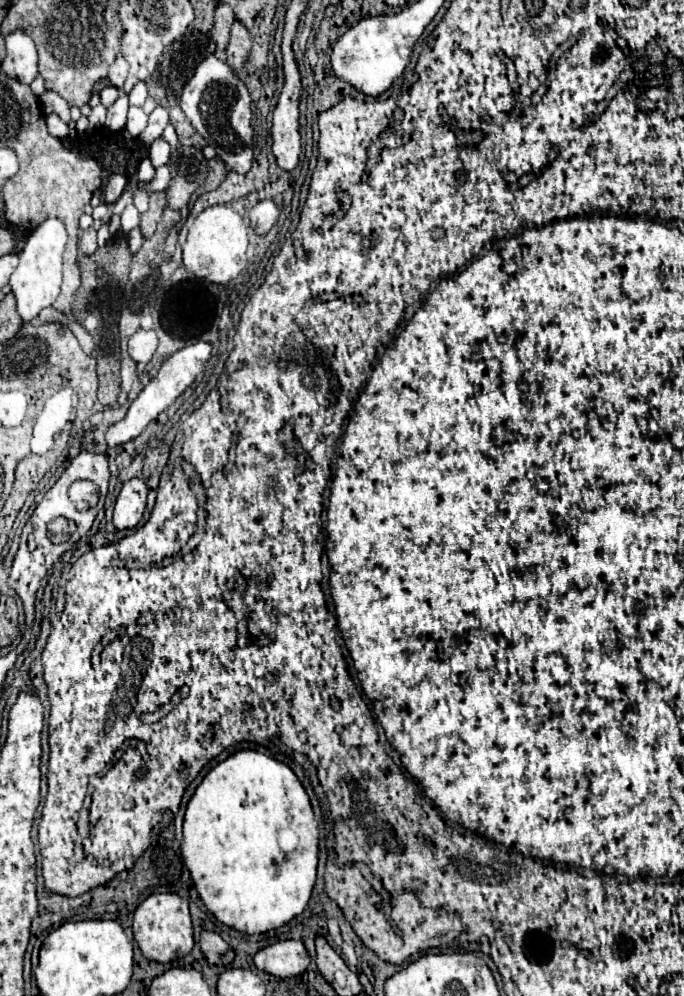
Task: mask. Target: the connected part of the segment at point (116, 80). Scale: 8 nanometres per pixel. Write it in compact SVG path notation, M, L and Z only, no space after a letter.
M120 56L120 58L116 58L116 62L110 66L108 78L110 78L110 82L112 82L116 88L122 88L126 76L128 76L128 62Z

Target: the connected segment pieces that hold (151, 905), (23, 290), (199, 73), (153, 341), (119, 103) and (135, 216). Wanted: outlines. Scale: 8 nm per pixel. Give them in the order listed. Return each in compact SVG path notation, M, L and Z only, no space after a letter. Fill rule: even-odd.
M174 892L150 894L136 908L132 930L134 930L134 940L136 940L138 948L142 950L142 954L148 960L154 960L154 962L172 962L176 958L186 956L192 950L192 946L194 946L188 900L180 898Z
M50 218L42 222L28 238L20 252L20 262L10 276L10 288L16 296L16 312L22 322L30 322L40 314L44 306L52 306L60 294L62 284L62 252L66 246L66 228L60 220Z
M208 56L196 68L194 76L182 90L180 108L190 118L192 126L204 140L216 150L216 154L224 160L224 164L238 172L246 174L252 166L252 152L254 152L254 130L252 130L252 102L248 88L238 80L238 76L230 70L224 60L216 56Z
M138 330L128 340L128 354L134 362L150 362L152 354L156 352L158 338L154 330Z
M122 94L110 108L106 114L106 122L104 126L110 130L120 130L126 124L126 112L128 112L128 98Z
M128 204L122 212L122 230L124 232L130 232L132 228L136 228L140 222L140 212L136 210L134 204Z

